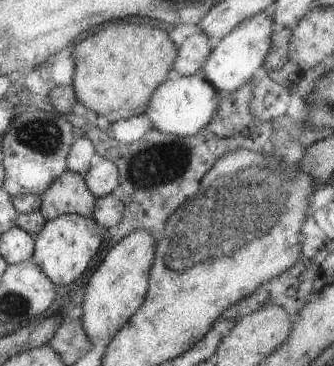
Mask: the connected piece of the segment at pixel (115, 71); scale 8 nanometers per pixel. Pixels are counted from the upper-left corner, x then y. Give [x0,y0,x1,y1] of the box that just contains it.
[43,21,176,123]

